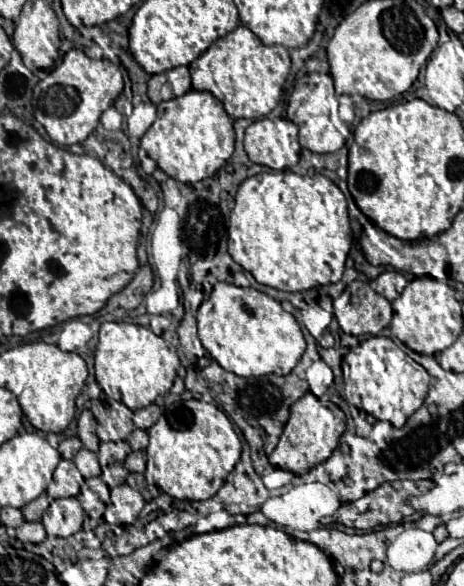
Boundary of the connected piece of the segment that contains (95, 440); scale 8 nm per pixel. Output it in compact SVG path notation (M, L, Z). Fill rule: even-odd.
M87 409L77 419L77 435L79 435L83 447L87 447L89 451L97 451L99 449L99 437L95 433L95 417Z

